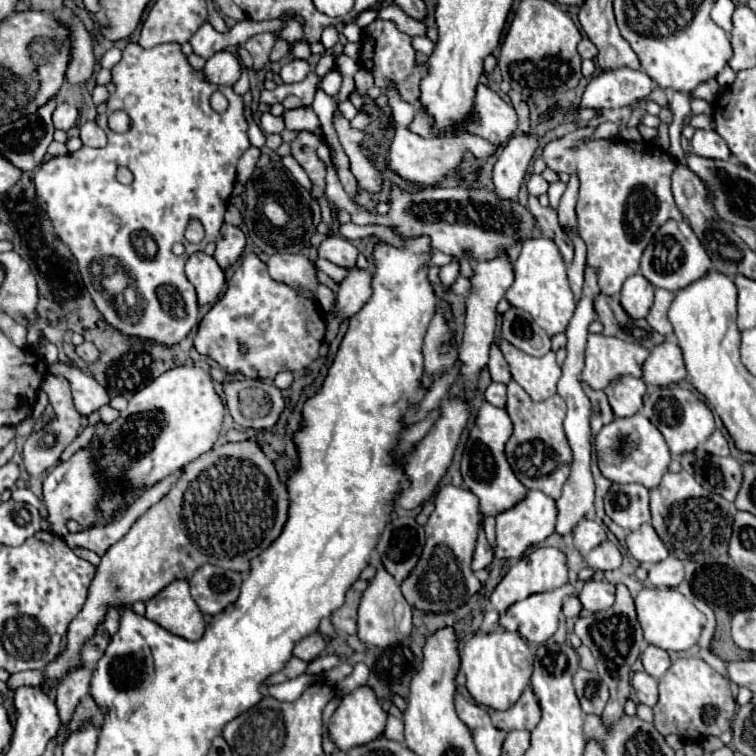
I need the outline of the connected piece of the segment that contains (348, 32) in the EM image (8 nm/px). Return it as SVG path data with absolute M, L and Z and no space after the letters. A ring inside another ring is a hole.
M355 22L345 25L342 33L349 42L358 43L363 38L362 29Z

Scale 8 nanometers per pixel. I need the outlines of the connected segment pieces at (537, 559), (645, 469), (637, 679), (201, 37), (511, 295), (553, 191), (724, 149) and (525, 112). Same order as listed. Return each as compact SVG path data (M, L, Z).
M534 548L530 554L522 556L518 564L514 564L508 574L502 578L502 582L496 586L496 590L490 596L490 602L498 612L506 612L514 602L528 598L530 594L548 592L564 586L568 582L568 568L566 558L558 548Z
M640 412L628 418L614 418L598 432L594 444L596 444L596 458L598 458L600 472L608 480L618 484L638 482L644 484L646 488L654 488L660 484L660 478L670 464L670 448L664 436Z
M636 672L632 676L632 688L636 690L636 696L642 704L654 706L658 702L658 688L656 688L656 678L652 678L646 672Z
M204 20L204 24L196 30L196 34L190 38L190 44L192 44L192 50L196 54L200 54L202 58L210 58L214 52L218 50L224 50L226 46L230 46L235 41L233 34L222 34L222 32L216 32L210 24L210 20Z
M544 236L524 240L522 252L520 252L518 260L514 262L514 272L516 272L516 280L506 292L508 302L516 308L530 312L534 316L534 320L538 320L538 326L544 328L544 332L548 336L564 332L574 314L576 304L572 298L572 290L568 286L564 260L562 260L556 244Z
M556 182L556 184L550 184L550 188L548 188L550 206L558 206L558 202L560 202L560 196L564 194L564 190L566 190L566 184L564 184L564 182Z
M696 130L690 144L692 144L694 154L698 156L718 158L718 160L730 158L730 148L716 130Z
M521 101L520 104L515 108L518 116L520 116L520 130L526 134L530 130L530 119L529 119L529 108L525 101Z

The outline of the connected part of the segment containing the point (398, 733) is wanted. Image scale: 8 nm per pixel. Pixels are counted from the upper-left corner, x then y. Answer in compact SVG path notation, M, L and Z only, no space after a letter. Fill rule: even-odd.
M388 716L388 724L386 724L386 730L384 730L384 736L386 736L386 738L390 738L390 740L404 742L402 720L400 720L400 718L394 718L394 716Z

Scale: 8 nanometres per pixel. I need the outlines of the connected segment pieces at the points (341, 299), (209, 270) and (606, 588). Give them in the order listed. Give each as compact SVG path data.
M348 268L348 276L340 282L340 290L336 294L334 314L326 314L326 342L332 342L338 326L344 318L354 316L362 304L372 296L372 274L362 268Z
M194 252L186 262L186 276L194 284L198 294L198 304L210 304L218 298L224 288L226 276L224 270L218 266L214 256L204 252Z
M588 580L584 584L584 588L580 590L578 598L586 610L602 612L614 604L614 592L616 592L616 588L606 580L602 580L602 582Z

